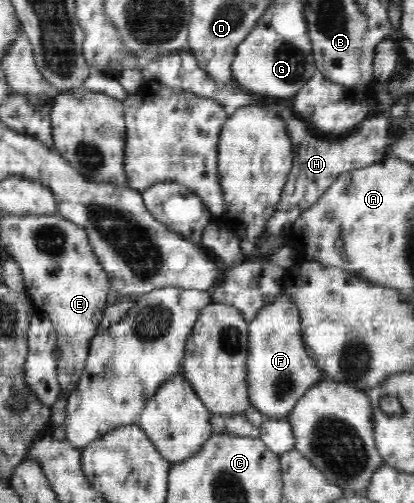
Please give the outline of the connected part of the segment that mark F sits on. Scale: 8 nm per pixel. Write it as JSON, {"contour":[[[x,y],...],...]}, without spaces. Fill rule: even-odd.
{"contour":[[[289,294],[275,297],[271,304],[264,305],[255,318],[248,323],[249,404],[265,418],[286,417],[304,393],[319,382],[323,372],[317,361],[310,356],[302,326],[301,310],[298,310]]]}

